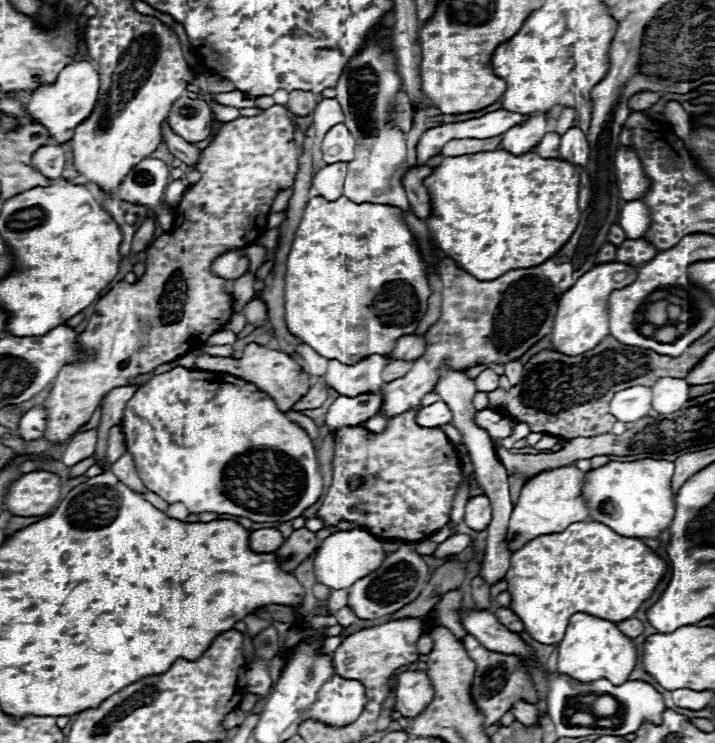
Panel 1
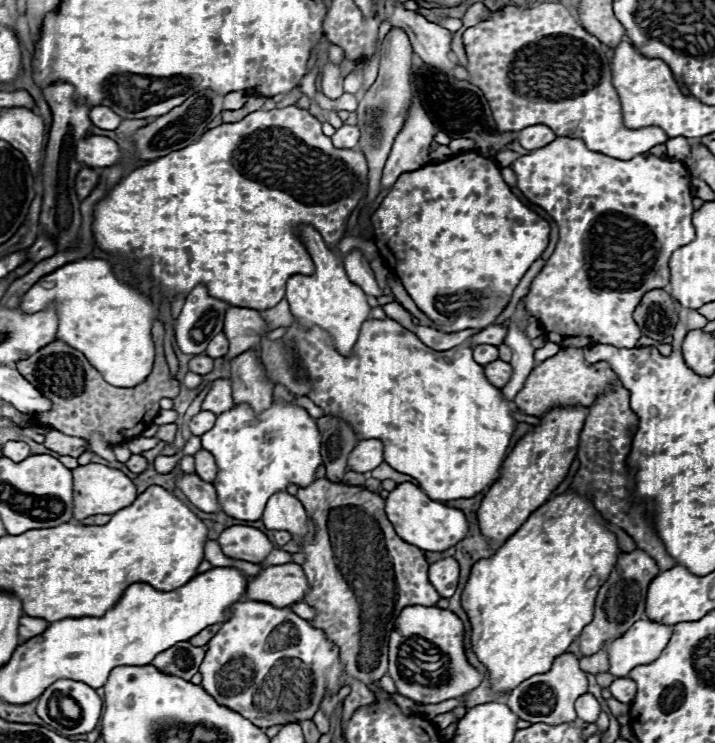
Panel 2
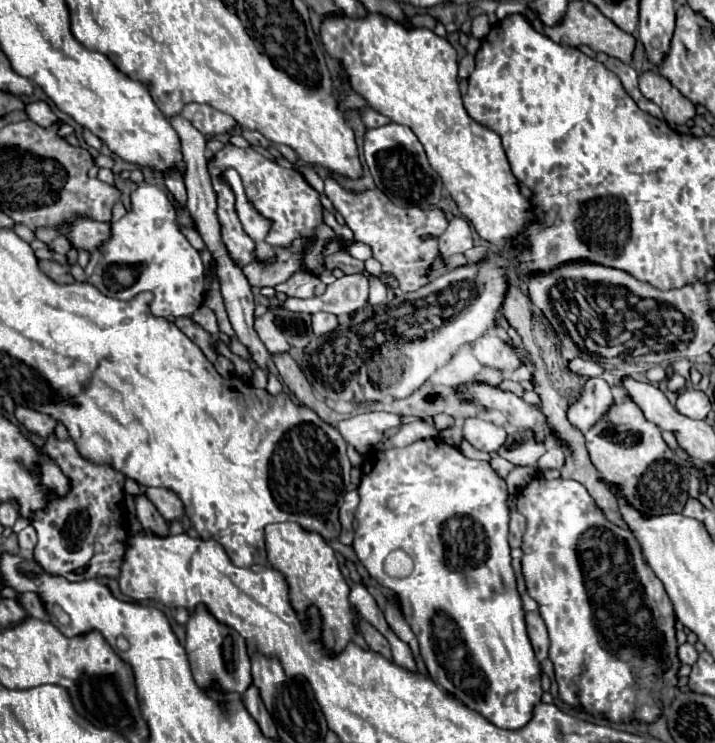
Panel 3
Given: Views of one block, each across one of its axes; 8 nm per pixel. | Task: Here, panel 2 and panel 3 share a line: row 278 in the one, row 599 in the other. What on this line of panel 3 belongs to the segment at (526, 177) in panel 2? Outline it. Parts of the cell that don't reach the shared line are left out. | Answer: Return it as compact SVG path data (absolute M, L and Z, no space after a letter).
M534 476L522 488L522 492L518 494L516 502L518 502L518 512L522 512L526 516L526 520L528 520L528 528L524 532L524 540L522 540L522 546L520 546L522 552L524 552L522 554L522 574L524 574L524 580L526 580L526 590L538 602L540 616L542 616L546 628L548 628L548 636L550 636L548 658L554 664L556 684L558 684L562 700L566 704L582 704L584 710L590 712L592 716L608 718L612 722L626 722L626 720L654 722L662 714L662 710L666 706L670 706L670 702L674 698L676 672L680 668L680 660L676 656L678 642L676 642L676 630L674 630L674 608L672 608L672 602L670 602L662 582L656 578L656 574L652 572L652 568L644 560L636 536L630 530L622 530L622 528L614 526L612 522L608 522L606 516L602 514L602 510L594 504L594 498L576 480L564 480L564 478L546 480L544 476Z

